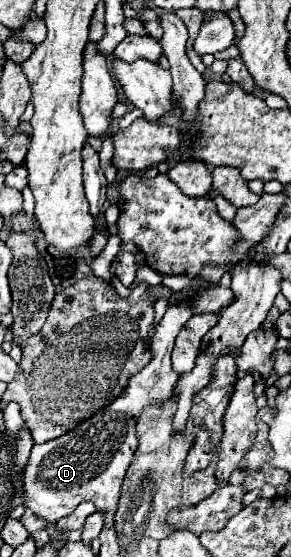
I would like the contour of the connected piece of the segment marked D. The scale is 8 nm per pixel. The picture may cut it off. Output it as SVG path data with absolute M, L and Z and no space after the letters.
M211 265L203 267L199 273L201 285L191 287L189 291L185 291L185 297L173 301L167 307L167 313L157 323L157 331L153 335L153 353L155 353L153 361L141 373L129 379L129 389L125 389L125 393L121 393L121 397L117 397L117 401L113 401L109 409L103 409L101 413L93 415L89 421L83 421L71 433L65 433L41 445L33 445L33 453L29 457L29 465L25 467L25 477L23 477L25 507L31 507L39 517L45 517L49 523L57 523L61 517L67 517L81 501L93 501L105 517L103 527L105 529L113 527L113 515L117 509L121 483L137 449L137 435L135 435L137 417L141 415L141 409L167 401L173 395L173 387L179 375L173 373L169 365L169 357L181 325L185 325L185 321L193 315L187 303L201 289L217 285L225 271L227 269L223 267L211 267Z

